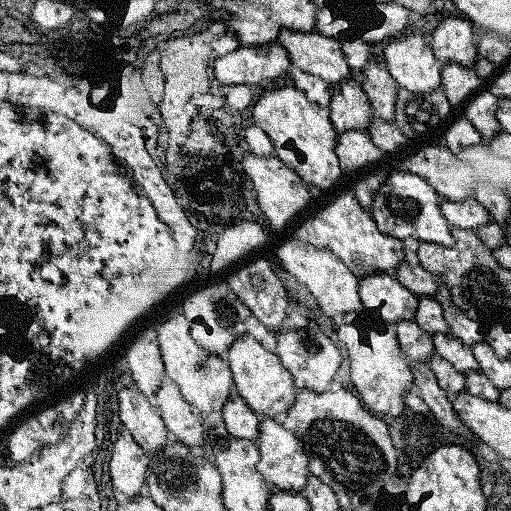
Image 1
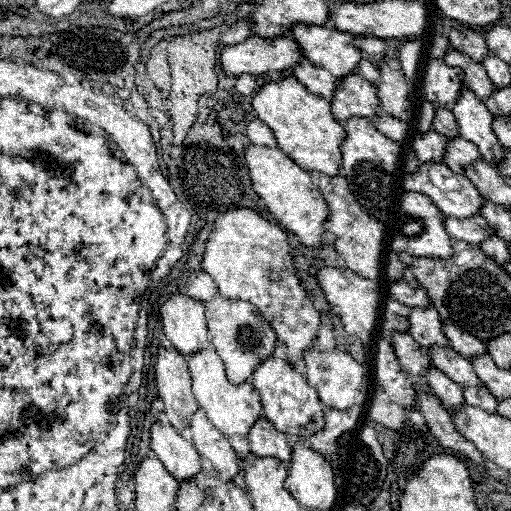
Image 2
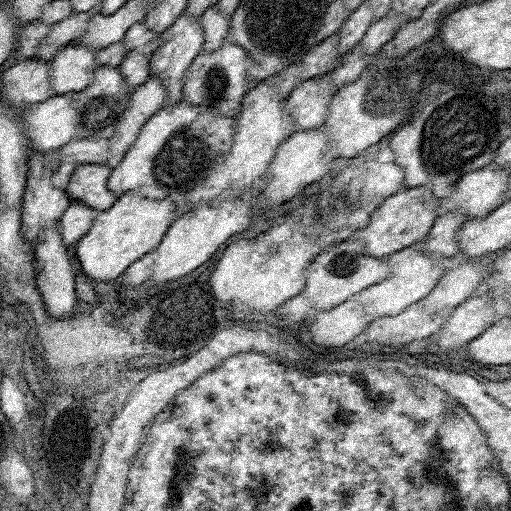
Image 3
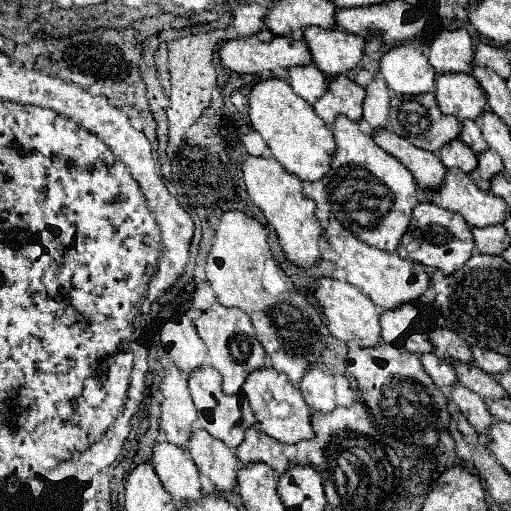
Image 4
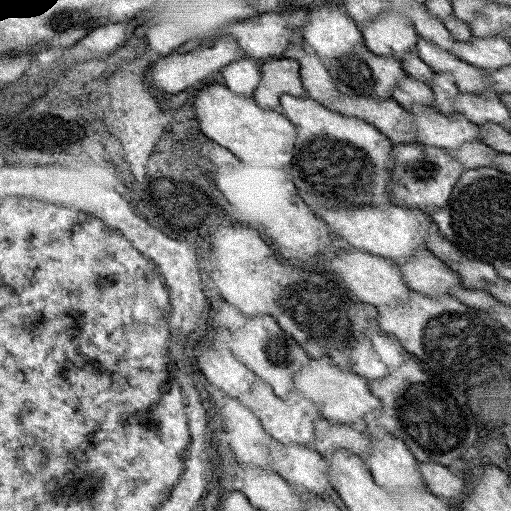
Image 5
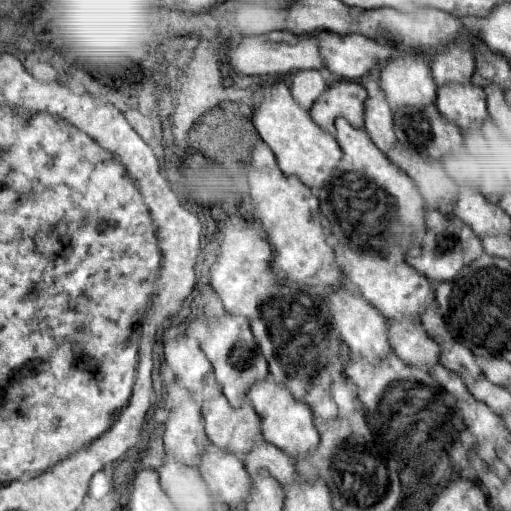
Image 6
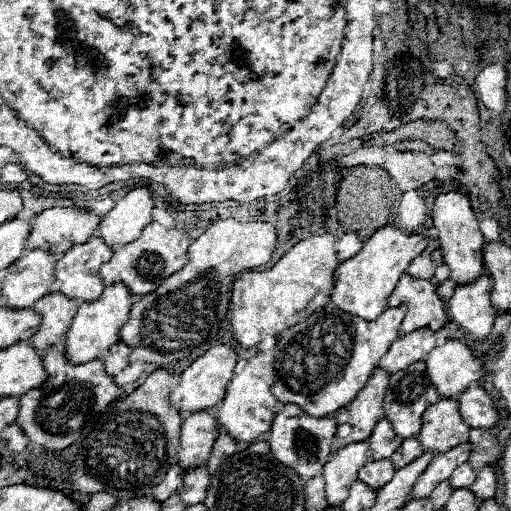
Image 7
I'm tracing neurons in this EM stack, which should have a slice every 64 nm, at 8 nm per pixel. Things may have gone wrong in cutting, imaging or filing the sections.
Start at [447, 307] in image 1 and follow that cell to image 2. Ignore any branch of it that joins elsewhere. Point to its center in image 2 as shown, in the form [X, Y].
[459, 340]

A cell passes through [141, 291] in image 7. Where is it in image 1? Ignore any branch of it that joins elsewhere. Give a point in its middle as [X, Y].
[216, 313]

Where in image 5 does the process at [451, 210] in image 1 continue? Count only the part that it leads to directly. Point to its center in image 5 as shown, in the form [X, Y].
[474, 155]

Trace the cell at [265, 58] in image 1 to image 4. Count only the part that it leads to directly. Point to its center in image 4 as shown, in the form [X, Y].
[264, 51]

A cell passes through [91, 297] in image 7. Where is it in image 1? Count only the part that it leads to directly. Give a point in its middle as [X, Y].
[205, 378]

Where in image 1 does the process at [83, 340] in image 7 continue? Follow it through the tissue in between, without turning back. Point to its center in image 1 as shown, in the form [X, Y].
[267, 388]

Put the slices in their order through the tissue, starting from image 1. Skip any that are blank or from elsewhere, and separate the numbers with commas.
1, 2, 3, 4, 5, 6, 7

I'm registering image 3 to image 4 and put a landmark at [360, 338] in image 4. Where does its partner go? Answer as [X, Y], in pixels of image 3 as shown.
[328, 144]

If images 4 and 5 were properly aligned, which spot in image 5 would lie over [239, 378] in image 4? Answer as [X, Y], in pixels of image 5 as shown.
[285, 375]

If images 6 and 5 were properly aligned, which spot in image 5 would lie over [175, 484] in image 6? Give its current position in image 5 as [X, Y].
[264, 498]

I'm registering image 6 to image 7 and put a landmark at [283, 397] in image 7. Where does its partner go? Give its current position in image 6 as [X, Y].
[399, 260]

